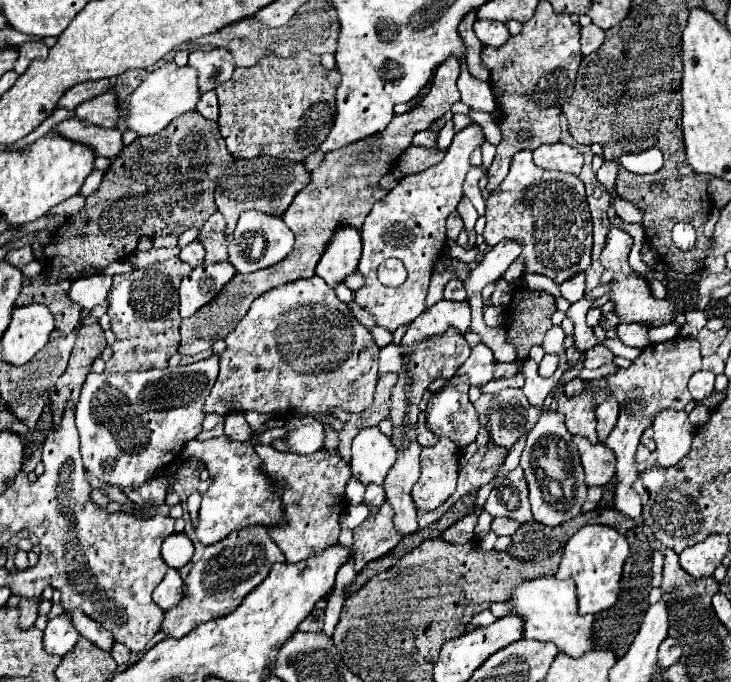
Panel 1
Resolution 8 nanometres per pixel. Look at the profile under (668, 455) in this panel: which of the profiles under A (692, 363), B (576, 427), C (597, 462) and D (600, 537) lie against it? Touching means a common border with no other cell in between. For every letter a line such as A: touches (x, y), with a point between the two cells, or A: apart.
A: touches (665, 410)
B: apart
C: apart
D: apart

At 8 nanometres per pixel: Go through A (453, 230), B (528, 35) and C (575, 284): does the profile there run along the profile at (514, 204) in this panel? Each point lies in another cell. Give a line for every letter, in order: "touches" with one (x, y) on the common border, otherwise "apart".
A: apart
B: touches (509, 167)
C: touches (571, 276)

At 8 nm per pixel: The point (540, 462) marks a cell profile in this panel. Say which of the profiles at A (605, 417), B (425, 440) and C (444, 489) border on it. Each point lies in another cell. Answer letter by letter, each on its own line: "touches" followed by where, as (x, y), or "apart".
A: apart
B: apart
C: apart

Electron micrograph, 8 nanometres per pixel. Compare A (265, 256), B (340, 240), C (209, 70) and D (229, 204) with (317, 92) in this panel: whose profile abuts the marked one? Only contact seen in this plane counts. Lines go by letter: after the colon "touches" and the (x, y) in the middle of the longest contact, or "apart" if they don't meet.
A: apart
B: apart
C: touches (227, 80)
D: touches (270, 156)

